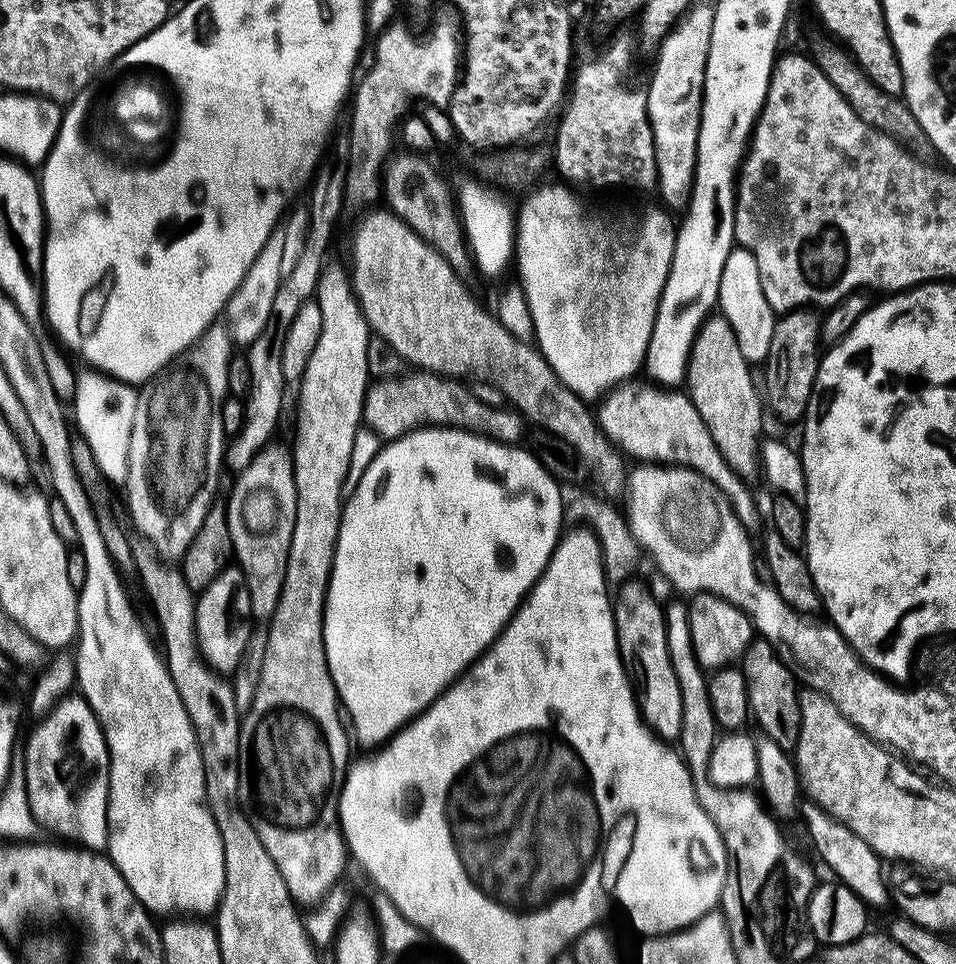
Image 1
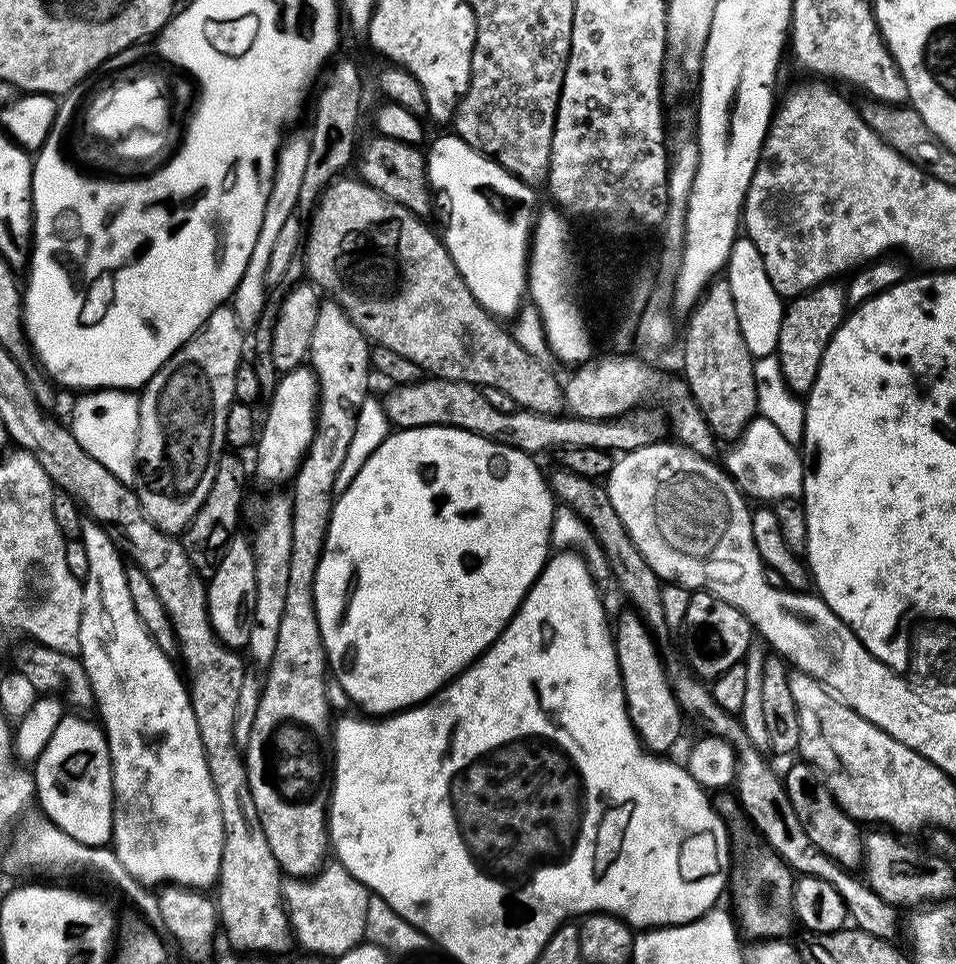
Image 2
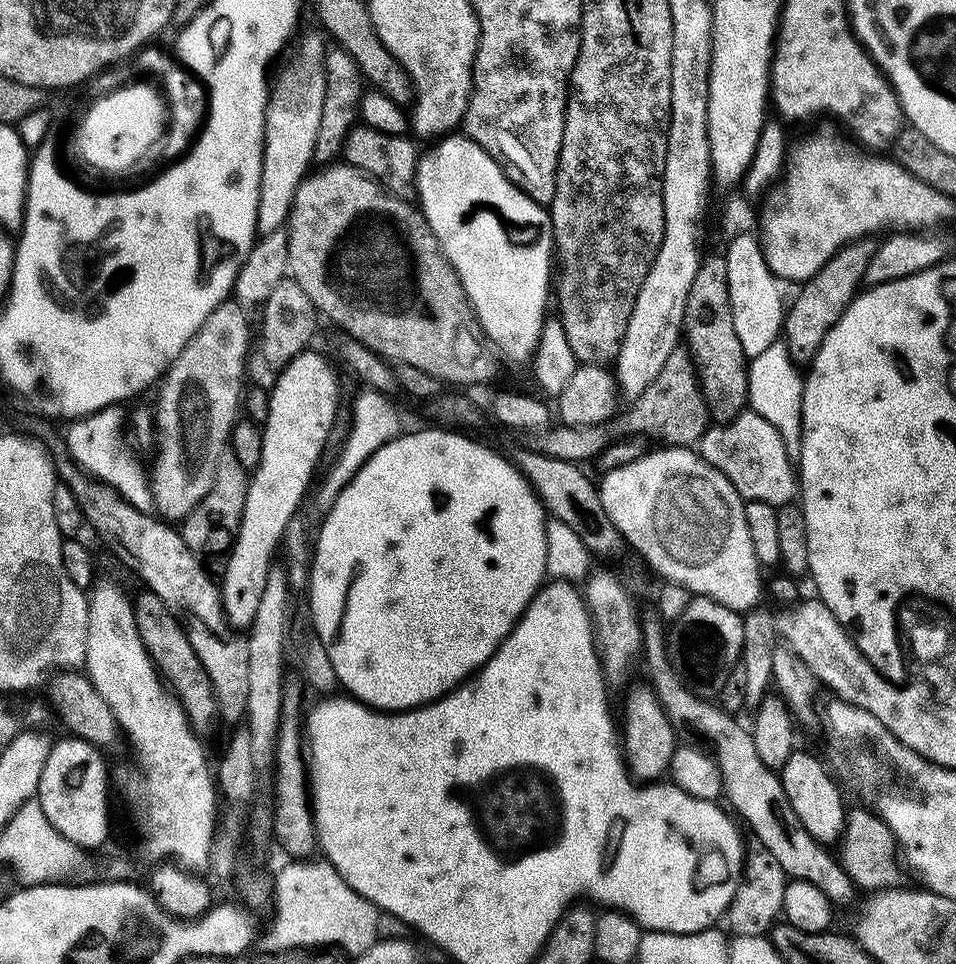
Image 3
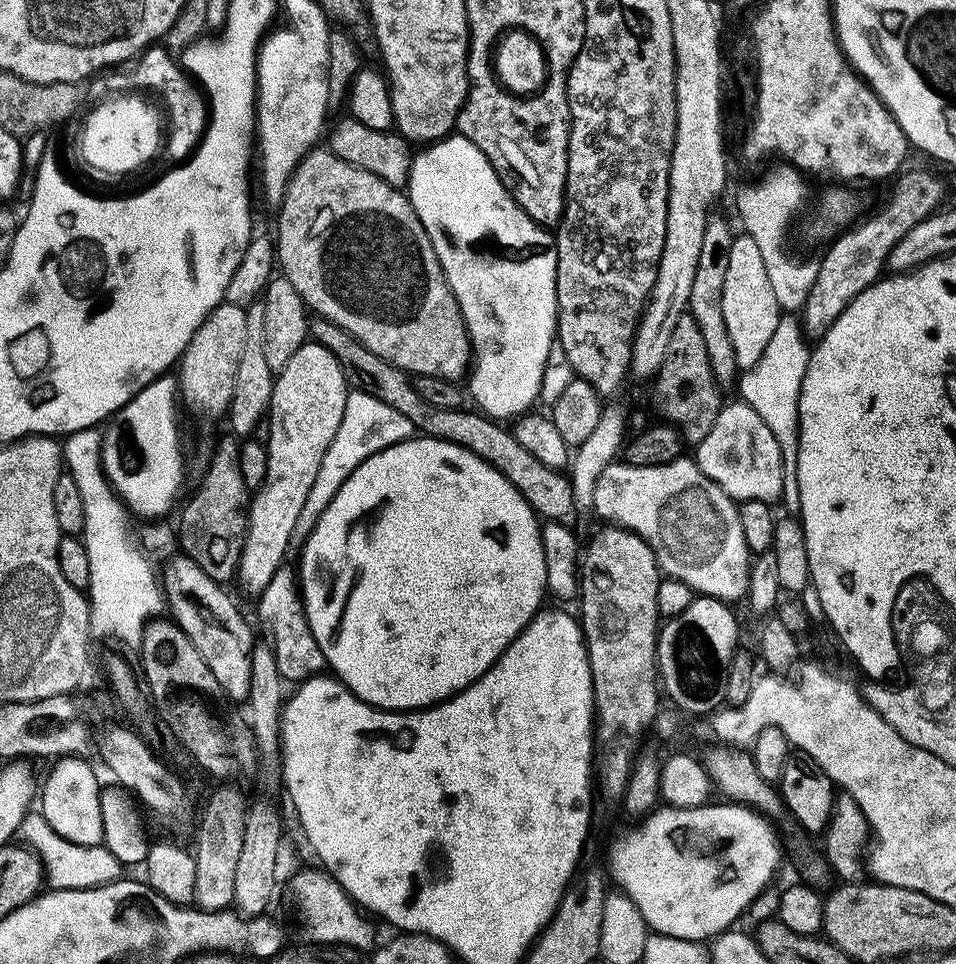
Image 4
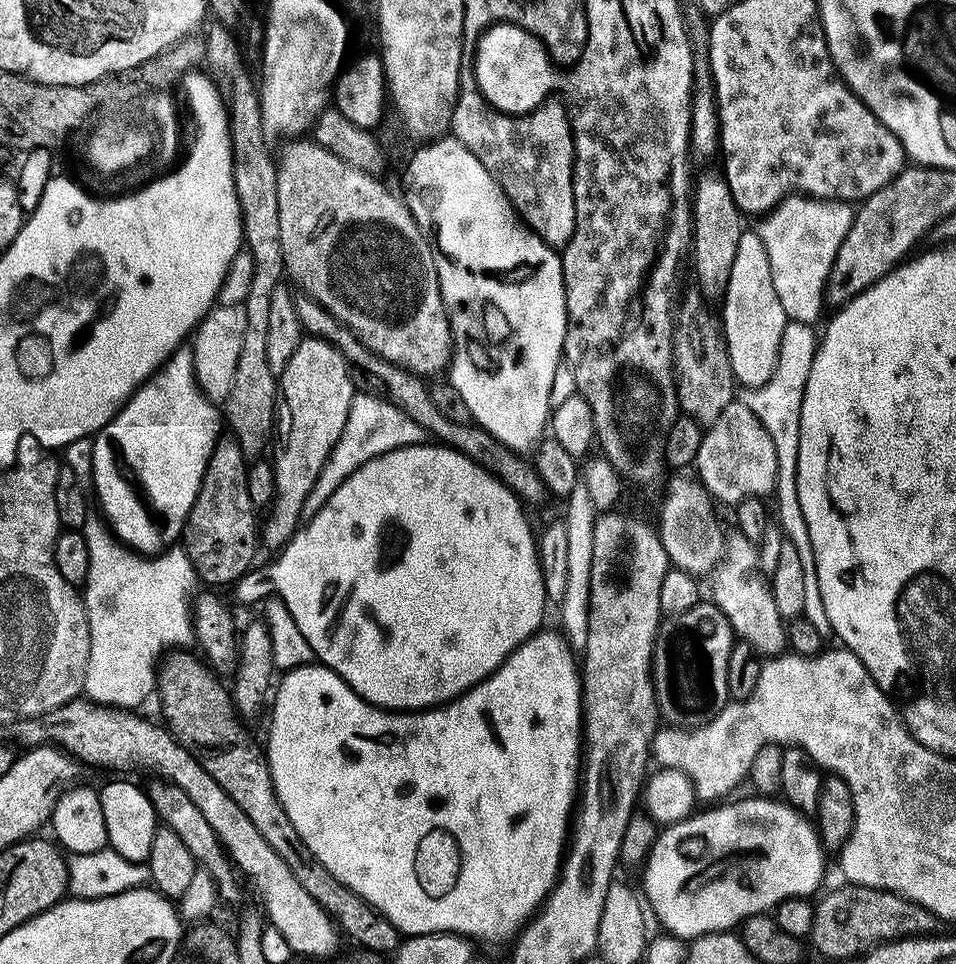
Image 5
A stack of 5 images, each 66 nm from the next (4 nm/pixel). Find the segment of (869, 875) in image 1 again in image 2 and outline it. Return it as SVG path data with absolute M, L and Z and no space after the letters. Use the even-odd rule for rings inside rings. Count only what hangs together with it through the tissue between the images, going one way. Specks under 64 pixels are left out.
M795 763L789 766L788 773L783 773L782 779L784 788L788 791L790 806L794 806L794 814L798 814L798 822L802 822L802 830L806 830L810 842L814 842L814 846L818 846L818 850L822 850L826 858L842 865L843 868L859 869L864 858L861 825L846 815L842 806L838 806L821 773L810 764Z

